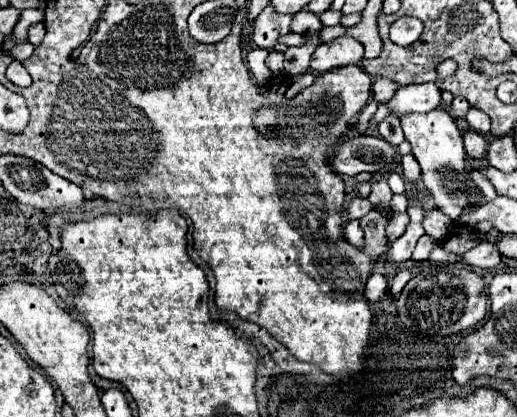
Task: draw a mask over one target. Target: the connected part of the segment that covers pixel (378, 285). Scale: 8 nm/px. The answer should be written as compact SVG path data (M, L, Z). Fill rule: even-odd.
M372 273L366 283L364 295L368 301L380 301L382 297L386 297L386 277L380 273Z

